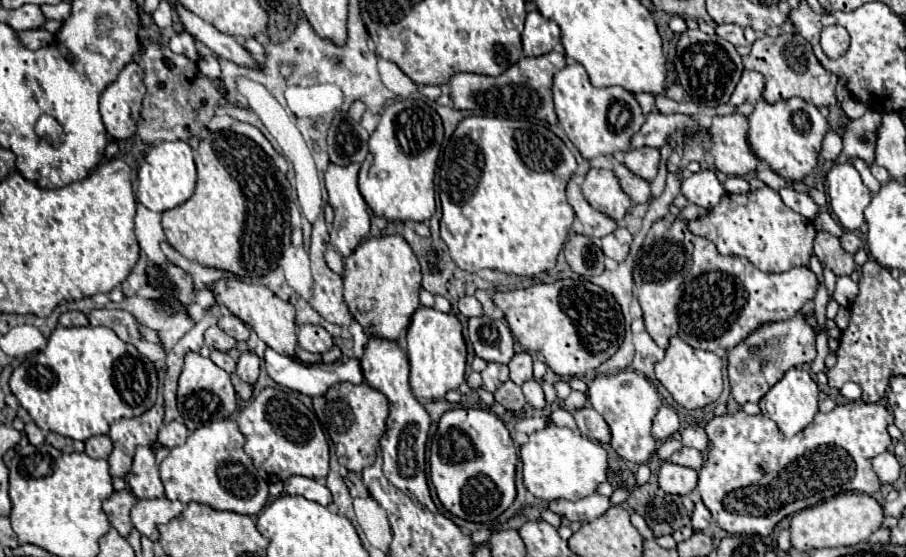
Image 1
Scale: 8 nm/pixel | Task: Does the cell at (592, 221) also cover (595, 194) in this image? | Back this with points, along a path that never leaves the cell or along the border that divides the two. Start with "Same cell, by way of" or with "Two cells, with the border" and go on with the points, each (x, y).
Two cells, with the border (580, 183), (586, 201), (594, 209), (609, 215), (621, 224)

